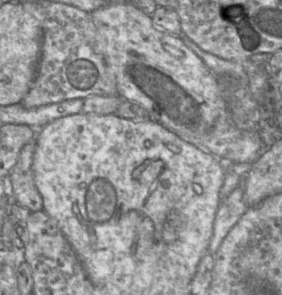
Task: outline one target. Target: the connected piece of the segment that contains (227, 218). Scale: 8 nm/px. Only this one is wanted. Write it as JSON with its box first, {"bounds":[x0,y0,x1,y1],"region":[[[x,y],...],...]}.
{"bounds":[208,179,248,253],"region":[[[244,179],[228,197],[220,203],[213,224],[213,233],[208,246],[208,251],[214,253],[222,241],[248,210],[244,200]]]}

